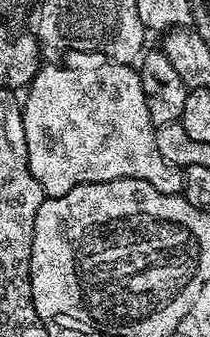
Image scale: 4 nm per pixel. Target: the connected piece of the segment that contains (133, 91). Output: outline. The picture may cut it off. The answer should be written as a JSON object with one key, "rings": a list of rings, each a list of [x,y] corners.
{"rings":[[[43,63],[24,96],[22,121],[28,150],[28,166],[47,197],[63,196],[75,184],[95,184],[120,178],[136,178],[156,186],[169,196],[181,193],[183,169],[169,164],[156,150],[156,125],[148,114],[148,102],[140,86],[138,68],[128,64],[103,63],[103,68],[65,68],[62,64]]]}

